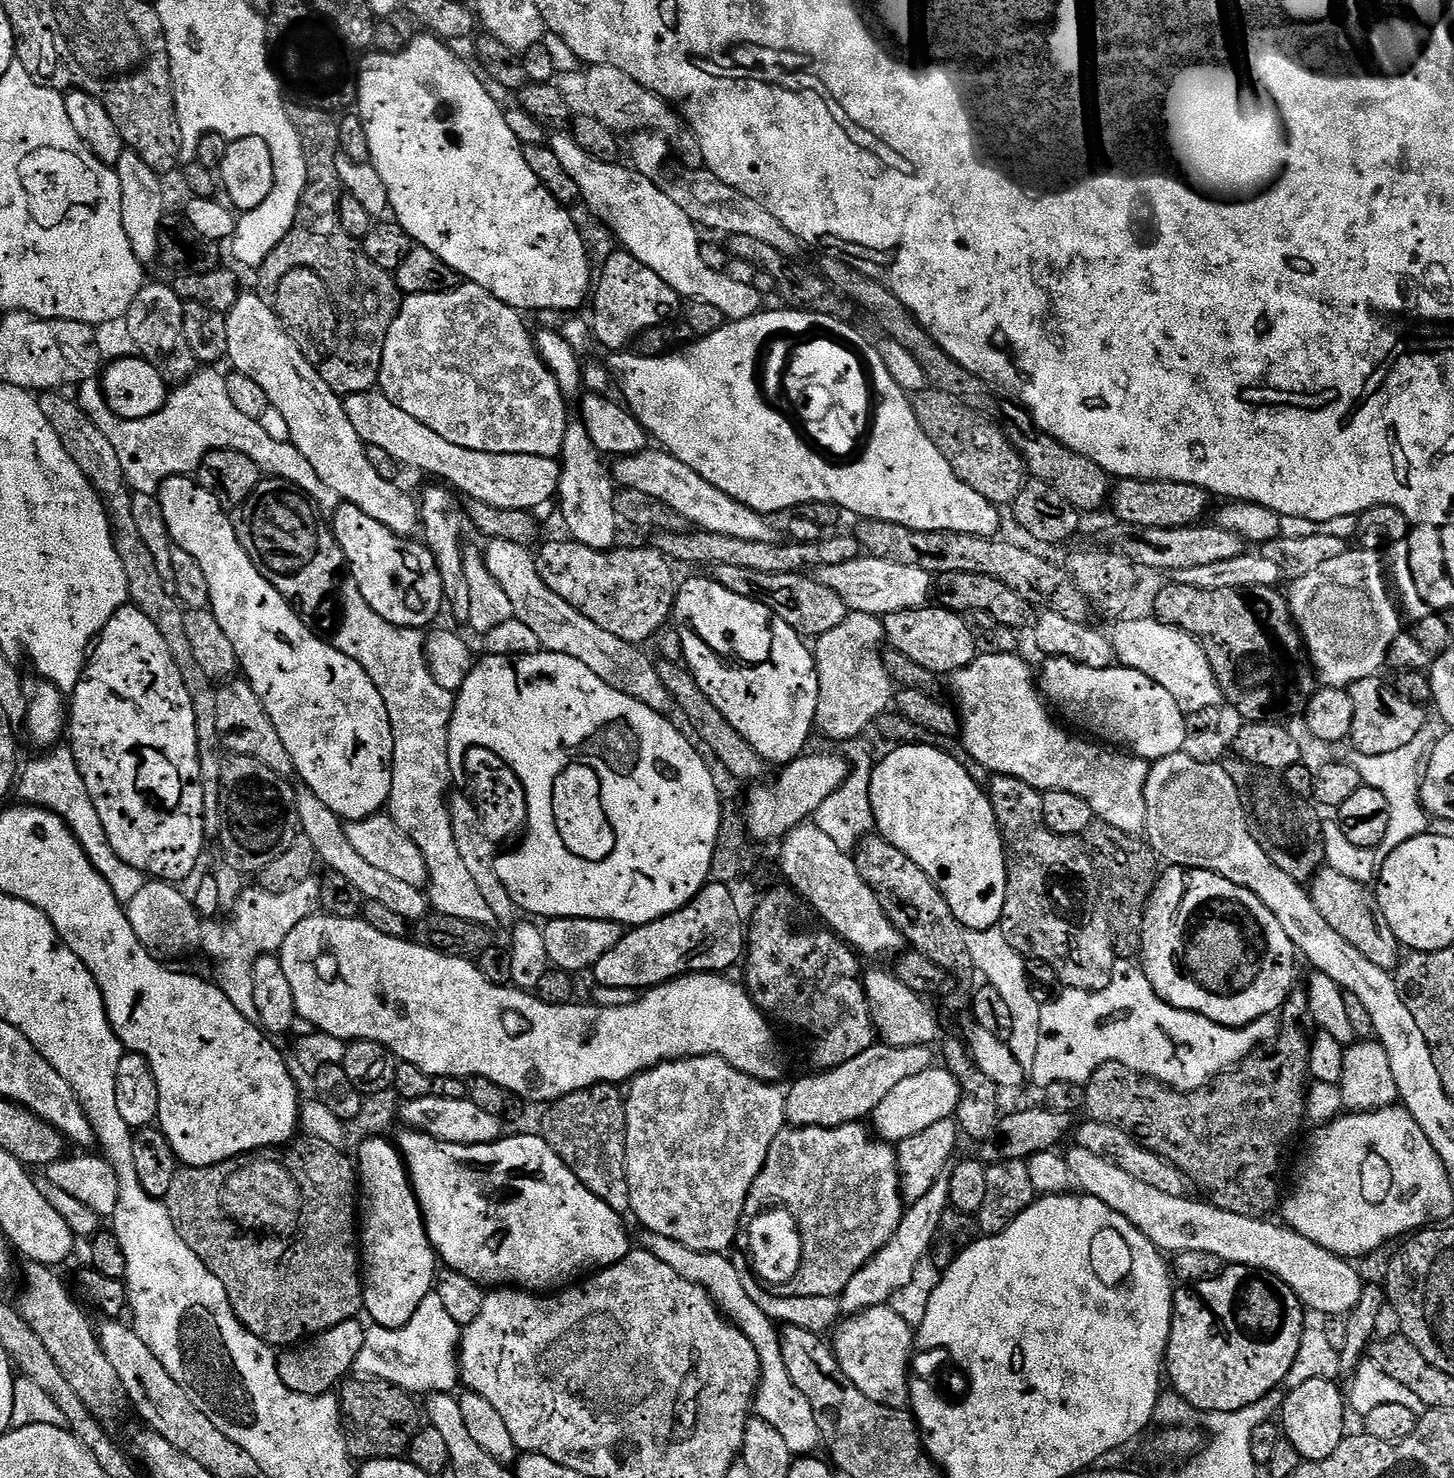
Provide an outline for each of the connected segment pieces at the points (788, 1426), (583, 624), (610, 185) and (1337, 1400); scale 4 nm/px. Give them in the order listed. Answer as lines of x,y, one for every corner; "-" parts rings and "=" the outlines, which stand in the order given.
651,1231
646,1236
643,1247
650,1254
654,1254
658,1262
666,1262
670,1270
682,1274
686,1282
694,1282
708,1291
716,1307
728,1317
731,1323
742,1330
742,1334
746,1334
746,1338
750,1338
754,1350
758,1350
760,1387
756,1389
755,1415
761,1420
770,1422
770,1426
774,1426
774,1430
778,1430
778,1434
786,1438
786,1446
790,1446
793,1457
799,1458
815,1453
816,1447
819,1449
822,1441
818,1422
814,1422
814,1414
810,1411
810,1402
806,1402
806,1397
798,1390
798,1386
790,1382
786,1362
782,1362
782,1346
777,1325
765,1314
762,1306
758,1306
758,1302
754,1302
754,1298
746,1294
746,1289
742,1286
742,1278
738,1270
734,1270
731,1255
723,1252
700,1253
698,1250
692,1250
680,1242
672,1241
662,1234
=
488,540
486,546
488,548
484,552
484,561
490,574
494,574
494,578
498,578
498,586
506,590
506,598
510,598
510,606
514,606
515,619
526,622
526,626
530,626
530,630
538,634
541,649
578,658
578,662
590,666
590,670
594,670
594,674
611,686
614,692
621,692
630,700
642,702
654,714
668,714
673,711
670,690
662,686
656,664
644,650
637,645
622,642
622,638
614,638
614,634
602,630
602,626
578,614
578,610
574,610
570,602
558,598
558,594
554,594
554,590
550,590
550,586
542,582
536,557
525,545
509,540
=
564,130
551,133
550,146
554,150
554,154
558,154
558,162
562,162
562,166
566,166
566,174
570,174
570,178
574,178
574,182
578,182
581,201
585,205
588,203
589,210
602,223
612,224
617,238
624,243
621,244
623,251
638,258
638,262
650,266
650,270
654,270
654,274
658,274
658,278
662,278
662,282
666,282
666,286
670,286
685,301
709,303
715,309
721,310
725,321
728,322
756,316
765,307
764,300
760,297
755,283
746,285
734,282
727,272
715,272
710,270
710,266
706,266
706,262
702,262
700,253
702,237
699,236
701,233
698,231
697,225
693,224
691,218
686,214
682,214
681,208
675,202
670,202
670,198
666,198
666,194
662,194
662,190
658,190
658,186
654,186
654,182
650,182
650,178
646,178
631,166
623,168
623,163
599,160
586,154
586,150
582,150
582,146
578,146
574,137
=
1320,1376
1302,1381
1292,1393
1289,1391
1285,1395
1284,1406
1278,1413
1283,1439
1294,1446
1301,1461
1330,1458
1330,1454
1338,1450
1346,1435
1344,1408
1346,1412
1345,1393
1334,1381
1323,1380

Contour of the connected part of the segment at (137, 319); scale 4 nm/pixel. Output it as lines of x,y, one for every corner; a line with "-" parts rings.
148,282
136,296
127,315
130,336
137,344
139,355
151,362
164,381
172,386
191,380
198,368
197,358
191,350
192,343
187,340
184,329
184,303
172,286

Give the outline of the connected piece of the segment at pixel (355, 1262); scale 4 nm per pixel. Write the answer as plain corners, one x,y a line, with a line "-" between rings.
296,1138
287,1146
250,1152
209,1168
180,1166
176,1169
166,1198
170,1218
205,1264
217,1269
228,1268
229,1274
236,1276
240,1284
261,1284
264,1288
272,1288
284,1283
296,1288
296,1300
280,1300
276,1308
260,1304
256,1292
246,1293
244,1301
235,1305
240,1321
267,1344
295,1346
342,1322
355,1320
364,1312
358,1224
356,1228
358,1173
346,1153
327,1142

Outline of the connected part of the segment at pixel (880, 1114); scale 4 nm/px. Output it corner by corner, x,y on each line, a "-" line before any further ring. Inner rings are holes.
931,1066
912,1078
905,1078
887,1094
870,1115
875,1135
885,1142
914,1138
934,1122
953,1119
960,1101
960,1083
943,1066
-
876,1127
876,1128
875,1128

